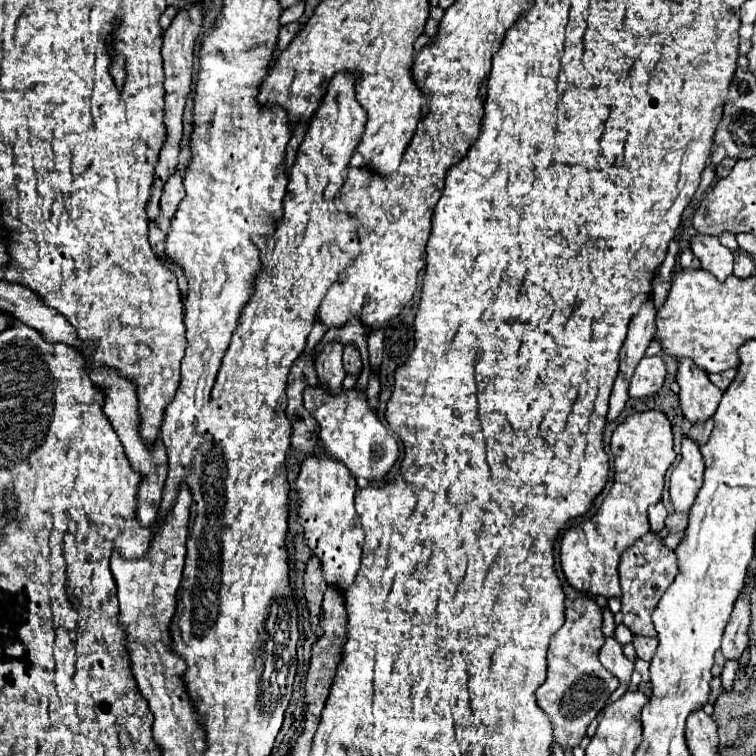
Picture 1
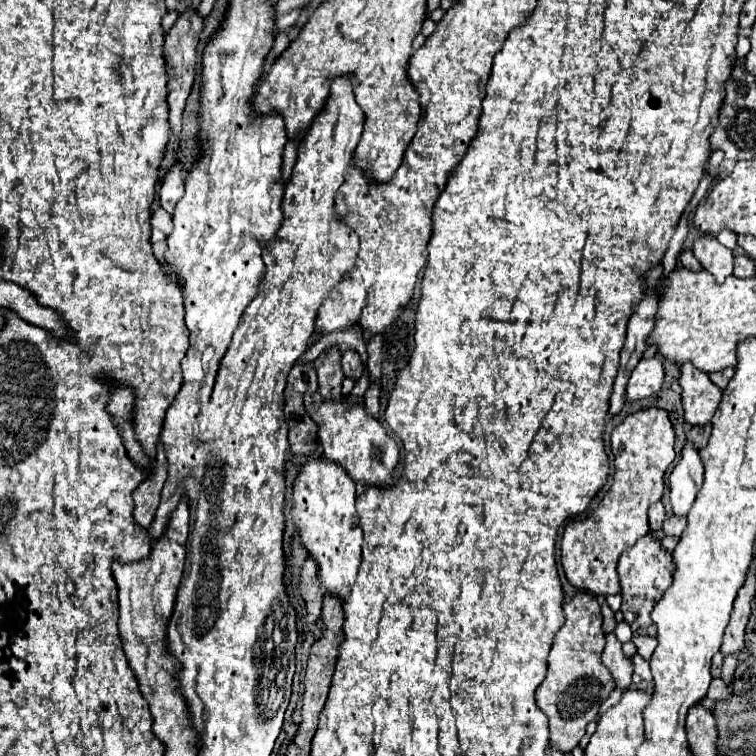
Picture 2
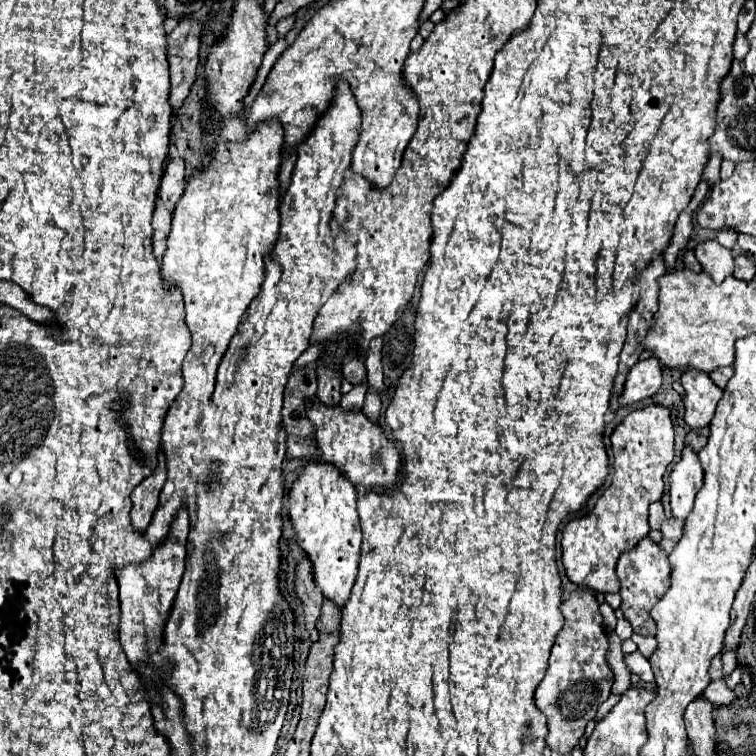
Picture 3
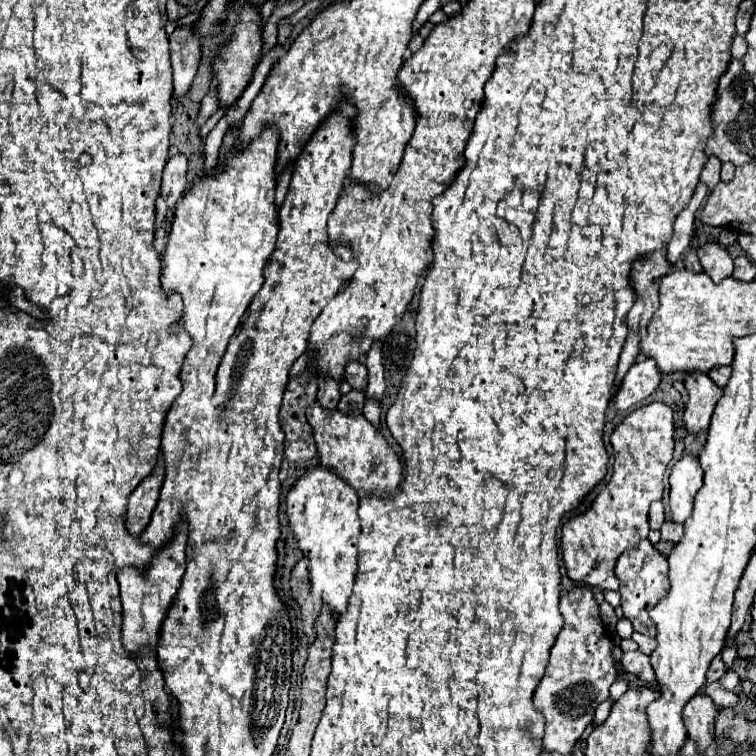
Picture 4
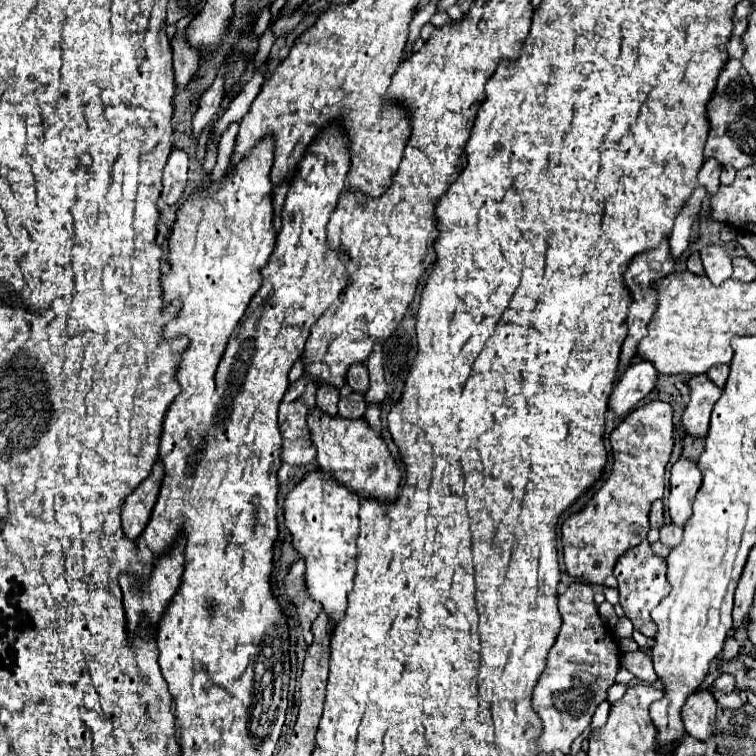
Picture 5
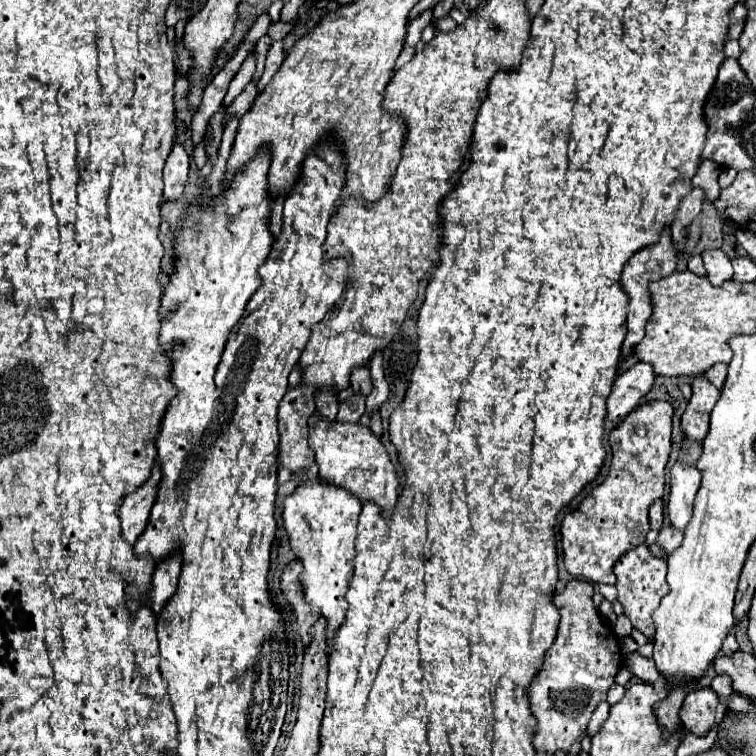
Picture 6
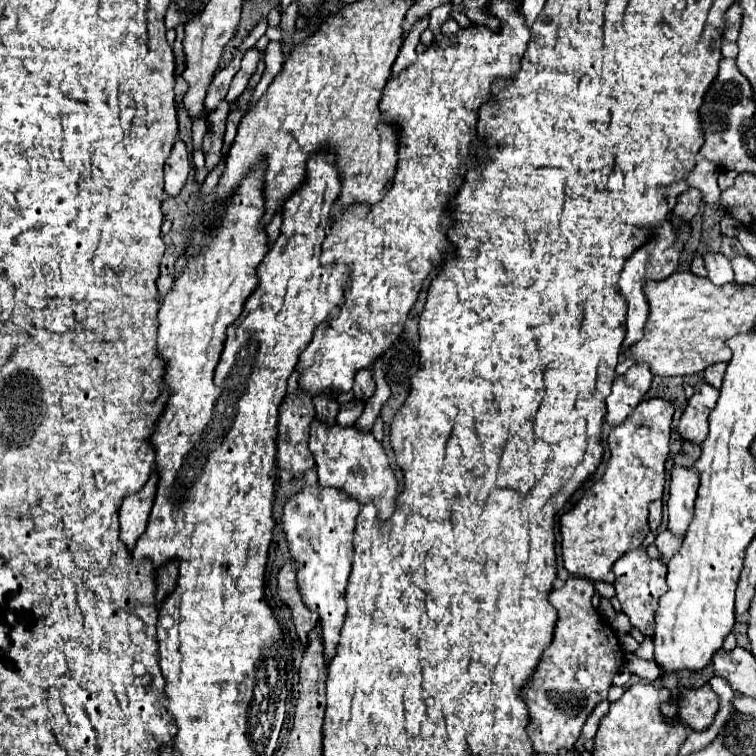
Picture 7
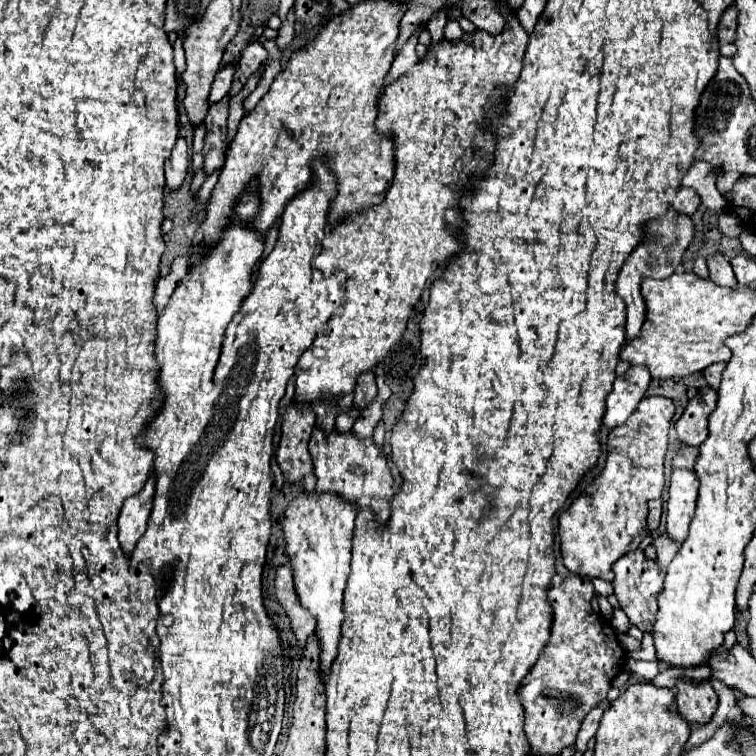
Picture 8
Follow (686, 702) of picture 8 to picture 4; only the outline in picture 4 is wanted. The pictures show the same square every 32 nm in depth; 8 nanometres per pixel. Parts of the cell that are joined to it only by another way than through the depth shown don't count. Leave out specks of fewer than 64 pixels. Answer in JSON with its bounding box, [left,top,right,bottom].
[682,692,718,754]

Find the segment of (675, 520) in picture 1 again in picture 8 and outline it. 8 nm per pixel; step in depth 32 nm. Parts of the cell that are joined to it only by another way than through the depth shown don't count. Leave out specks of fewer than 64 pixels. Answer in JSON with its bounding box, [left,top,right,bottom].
[654,534,678,572]

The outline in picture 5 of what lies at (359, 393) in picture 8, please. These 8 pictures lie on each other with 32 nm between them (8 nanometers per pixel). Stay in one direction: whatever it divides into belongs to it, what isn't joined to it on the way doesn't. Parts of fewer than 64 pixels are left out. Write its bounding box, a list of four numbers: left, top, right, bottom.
[348,364,370,394]

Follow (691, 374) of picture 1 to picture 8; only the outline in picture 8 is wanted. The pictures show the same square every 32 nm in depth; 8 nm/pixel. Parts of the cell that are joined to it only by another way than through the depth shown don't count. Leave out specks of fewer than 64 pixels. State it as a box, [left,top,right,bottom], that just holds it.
[674,388,716,446]

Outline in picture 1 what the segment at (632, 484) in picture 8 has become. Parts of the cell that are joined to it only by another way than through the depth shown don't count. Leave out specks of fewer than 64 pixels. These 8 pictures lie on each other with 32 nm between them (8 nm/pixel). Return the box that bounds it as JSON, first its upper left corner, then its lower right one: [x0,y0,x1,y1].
[560,410,674,596]

